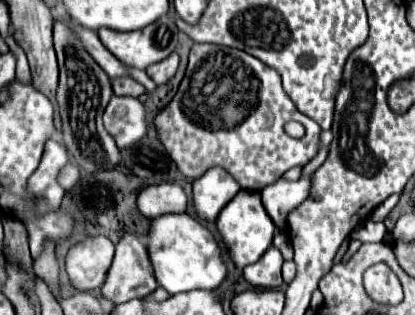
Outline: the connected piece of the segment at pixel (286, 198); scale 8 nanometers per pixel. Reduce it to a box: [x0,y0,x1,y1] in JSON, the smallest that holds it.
[261,177,311,229]

